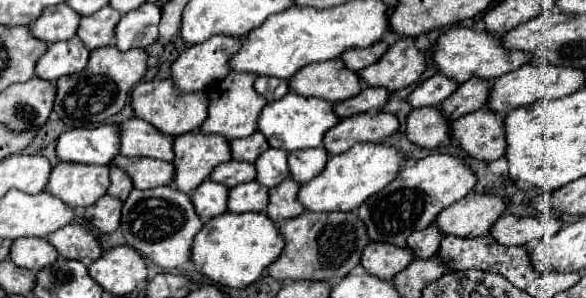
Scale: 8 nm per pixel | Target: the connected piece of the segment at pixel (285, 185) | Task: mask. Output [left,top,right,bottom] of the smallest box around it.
[266,178,304,224]

